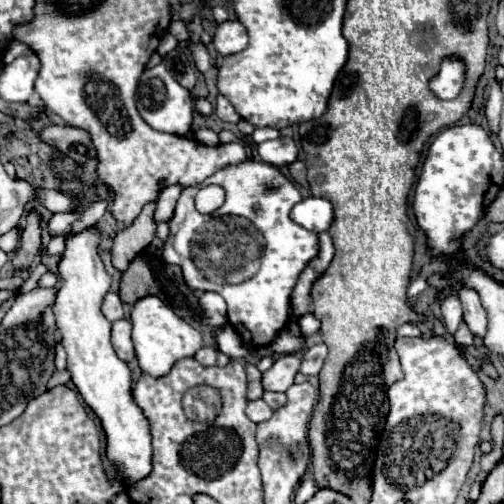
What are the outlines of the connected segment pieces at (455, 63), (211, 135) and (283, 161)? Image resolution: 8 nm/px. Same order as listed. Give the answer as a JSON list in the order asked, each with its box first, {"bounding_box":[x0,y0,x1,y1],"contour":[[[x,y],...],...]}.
[{"bounding_box":[430,55,466,99],"contour":[[[458,55],[444,57],[440,71],[430,79],[430,89],[438,99],[456,99],[466,83],[466,63]]]},{"bounding_box":[194,129,220,147],"contour":[[[198,129],[198,131],[194,133],[194,139],[196,139],[198,143],[202,143],[202,145],[208,145],[208,147],[220,145],[218,135],[216,135],[212,129]]]},{"bounding_box":[258,137,298,167],"contour":[[[278,137],[272,141],[264,141],[258,145],[258,153],[262,161],[274,165],[274,167],[286,167],[296,161],[298,147],[290,137]]]}]

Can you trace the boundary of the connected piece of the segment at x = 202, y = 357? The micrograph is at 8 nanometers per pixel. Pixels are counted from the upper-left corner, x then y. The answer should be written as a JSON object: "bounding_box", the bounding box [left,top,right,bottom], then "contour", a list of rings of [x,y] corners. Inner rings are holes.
{"bounding_box":[194,347,218,365],"contour":[[[202,347],[194,359],[200,361],[202,365],[214,365],[216,363],[216,355],[218,355],[218,347]]]}

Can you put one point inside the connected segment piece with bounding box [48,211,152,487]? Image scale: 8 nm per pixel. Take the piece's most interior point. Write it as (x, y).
(103, 380)

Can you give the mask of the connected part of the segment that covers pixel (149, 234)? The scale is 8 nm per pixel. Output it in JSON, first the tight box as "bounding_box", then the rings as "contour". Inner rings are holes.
{"bounding_box":[112,201,156,271],"contour":[[[150,201],[142,207],[140,215],[134,219],[132,225],[120,229],[114,237],[112,245],[112,265],[122,271],[130,263],[134,253],[140,253],[156,235],[156,221],[154,221],[154,207],[156,203]]]}

